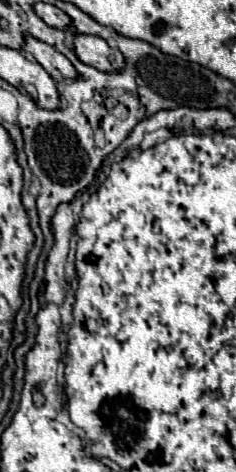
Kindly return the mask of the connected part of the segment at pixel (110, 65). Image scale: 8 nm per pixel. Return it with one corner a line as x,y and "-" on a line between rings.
77,34
73,48
85,64
101,72
119,72
125,68
125,56
117,48
111,48
105,40
97,36

